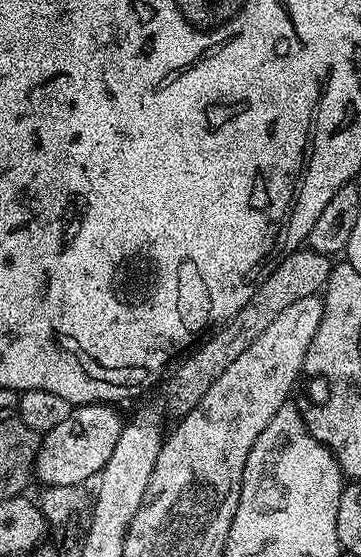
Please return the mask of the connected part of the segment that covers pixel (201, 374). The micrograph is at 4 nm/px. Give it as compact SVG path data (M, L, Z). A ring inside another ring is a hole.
M297 249L285 255L275 269L258 284L254 297L250 297L250 301L246 301L246 305L242 305L242 309L234 313L232 320L222 325L216 335L201 343L163 380L159 388L159 410L165 416L176 415L175 417L190 413L190 409L194 409L194 405L198 405L198 401L206 397L206 389L210 389L210 385L214 385L214 381L218 381L218 377L222 377L226 369L230 369L230 364L241 353L246 353L246 349L250 349L250 345L254 345L258 337L262 337L262 333L266 333L266 329L280 316L282 309L290 309L290 305L294 305L294 301L302 301L302 297L320 295L323 292L333 266L333 260L329 256L311 249Z

